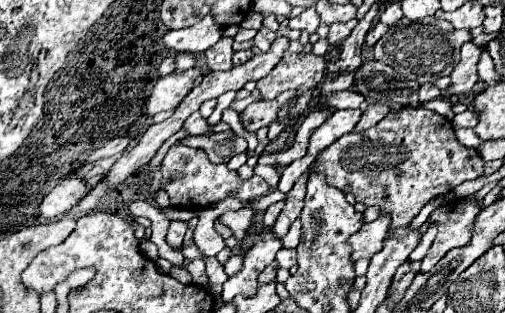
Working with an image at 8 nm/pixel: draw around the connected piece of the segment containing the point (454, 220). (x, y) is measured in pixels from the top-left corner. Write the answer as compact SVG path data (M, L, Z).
M471 197L453 199L447 207L431 213L429 221L439 223L439 233L421 261L421 271L431 271L437 261L453 247L467 245L473 231L473 221L481 211L481 203L473 203Z

